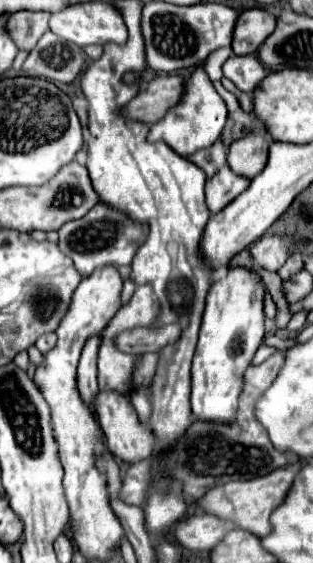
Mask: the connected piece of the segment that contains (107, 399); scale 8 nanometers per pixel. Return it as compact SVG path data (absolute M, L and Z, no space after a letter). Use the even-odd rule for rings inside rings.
M99 391L99 395L95 397L93 403L97 421L105 433L105 441L107 441L107 449L119 457L125 463L135 463L141 459L147 459L151 455L151 431L139 421L137 411L133 409L133 405L127 401L127 397L123 393L115 393L115 391Z

